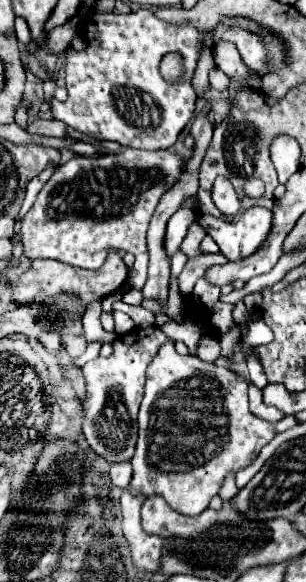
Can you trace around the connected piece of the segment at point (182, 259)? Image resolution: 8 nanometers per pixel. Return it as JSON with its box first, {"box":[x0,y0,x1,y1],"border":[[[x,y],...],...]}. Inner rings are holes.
{"box":[170,251,188,281],"border":[[[178,251],[172,259],[170,259],[170,269],[172,269],[172,273],[170,273],[170,281],[172,279],[176,279],[178,275],[180,275],[180,271],[184,269],[184,263],[188,261],[188,257],[182,253],[182,251]]]}

